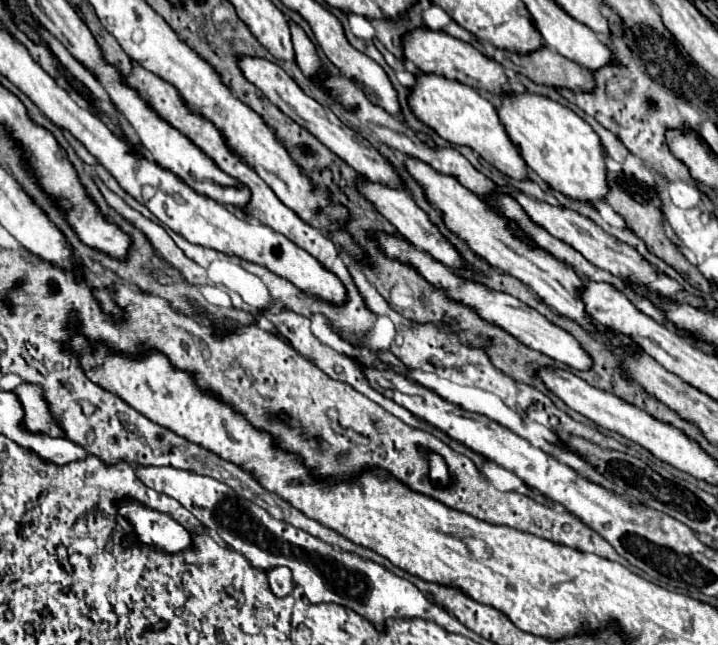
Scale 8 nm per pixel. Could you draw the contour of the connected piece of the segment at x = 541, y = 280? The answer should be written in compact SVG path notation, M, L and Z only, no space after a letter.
M407 155L405 159L405 169L423 189L425 199L431 203L431 207L441 213L447 229L453 231L459 239L463 239L471 247L471 251L481 255L489 265L499 267L501 271L529 285L549 307L557 309L561 315L577 321L585 329L593 329L593 325L589 323L591 317L585 313L583 303L579 299L583 279L571 267L563 265L559 259L555 259L553 255L541 249L531 249L523 239L515 237L513 231L507 227L507 221L501 215L485 207L485 203L477 199L477 195L461 187L461 183L457 183L457 179L453 179L451 175L441 175L439 171L429 167L429 163L417 157L411 157L411 155Z

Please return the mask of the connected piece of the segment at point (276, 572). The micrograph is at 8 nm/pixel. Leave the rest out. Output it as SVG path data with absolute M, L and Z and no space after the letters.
M289 567L269 569L269 571L267 571L267 577L269 577L271 591L273 591L277 597L287 597L287 595L293 591L293 579L291 579Z

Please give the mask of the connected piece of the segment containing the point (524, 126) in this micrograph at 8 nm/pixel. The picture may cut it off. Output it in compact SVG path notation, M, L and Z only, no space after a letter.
M517 93L501 97L497 113L509 137L521 147L525 163L555 191L583 203L605 201L609 193L605 147L593 127L571 109L533 93Z

